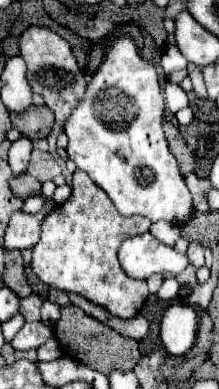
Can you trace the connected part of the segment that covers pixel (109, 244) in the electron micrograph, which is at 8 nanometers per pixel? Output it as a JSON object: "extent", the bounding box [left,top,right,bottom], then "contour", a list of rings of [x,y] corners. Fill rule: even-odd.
{"extent":[31,170,151,318],"contour":[[[75,170],[71,198],[57,206],[41,226],[41,240],[33,246],[31,268],[51,288],[81,294],[119,318],[133,318],[149,296],[147,282],[133,280],[121,270],[117,248],[125,238],[147,232],[149,226],[151,220],[145,216],[121,216],[99,186],[83,170]]]}

